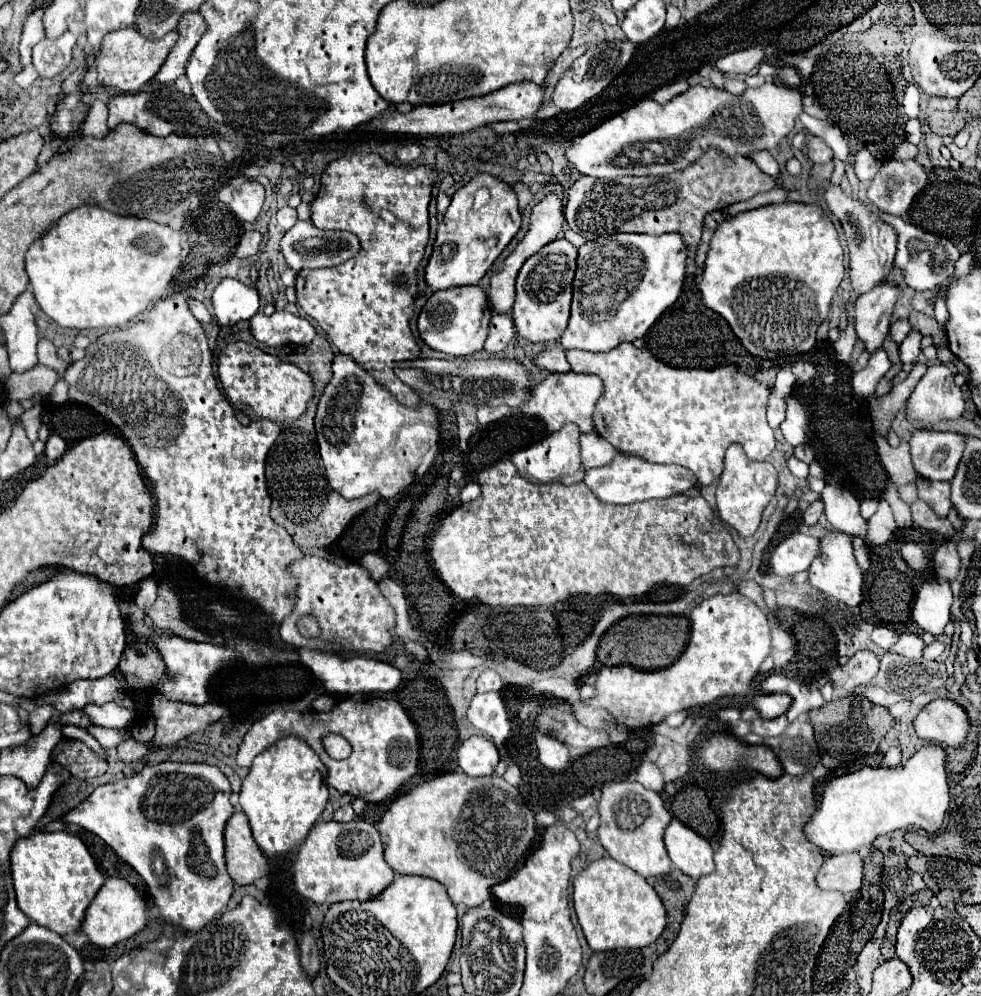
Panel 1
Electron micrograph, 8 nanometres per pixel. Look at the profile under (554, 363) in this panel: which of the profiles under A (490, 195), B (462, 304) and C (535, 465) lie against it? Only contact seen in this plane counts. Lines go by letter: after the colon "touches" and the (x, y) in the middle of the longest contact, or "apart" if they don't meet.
A: apart
B: apart
C: apart

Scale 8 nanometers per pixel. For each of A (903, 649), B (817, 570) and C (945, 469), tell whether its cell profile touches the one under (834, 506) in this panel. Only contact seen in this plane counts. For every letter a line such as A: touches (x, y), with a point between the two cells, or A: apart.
A: apart
B: touches (846, 532)
C: apart

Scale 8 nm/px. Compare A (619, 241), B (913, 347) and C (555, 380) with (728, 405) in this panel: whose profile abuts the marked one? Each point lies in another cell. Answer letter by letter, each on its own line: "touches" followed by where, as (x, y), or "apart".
A: touches (600, 351)
B: apart
C: touches (599, 396)

